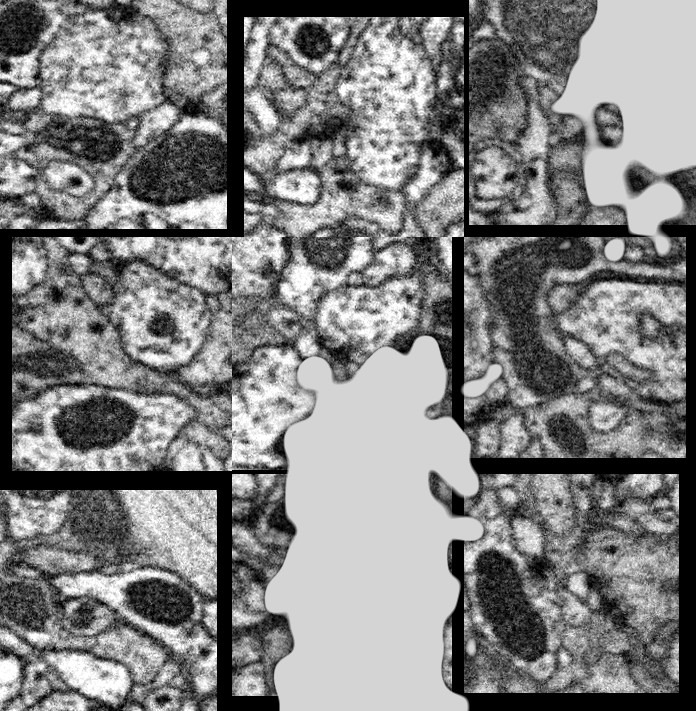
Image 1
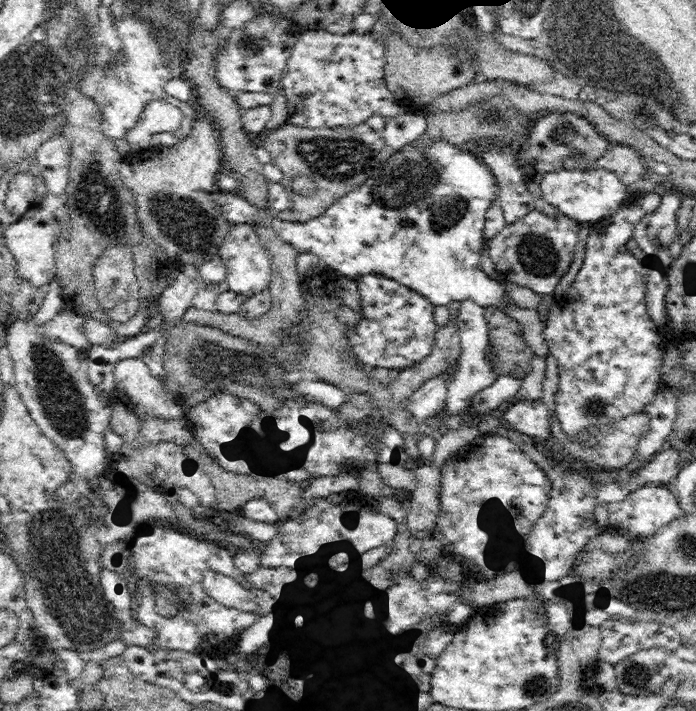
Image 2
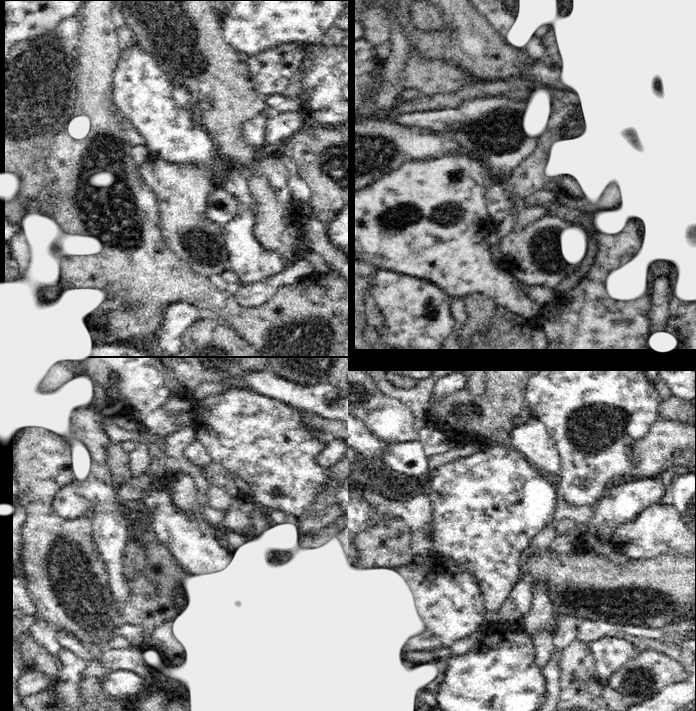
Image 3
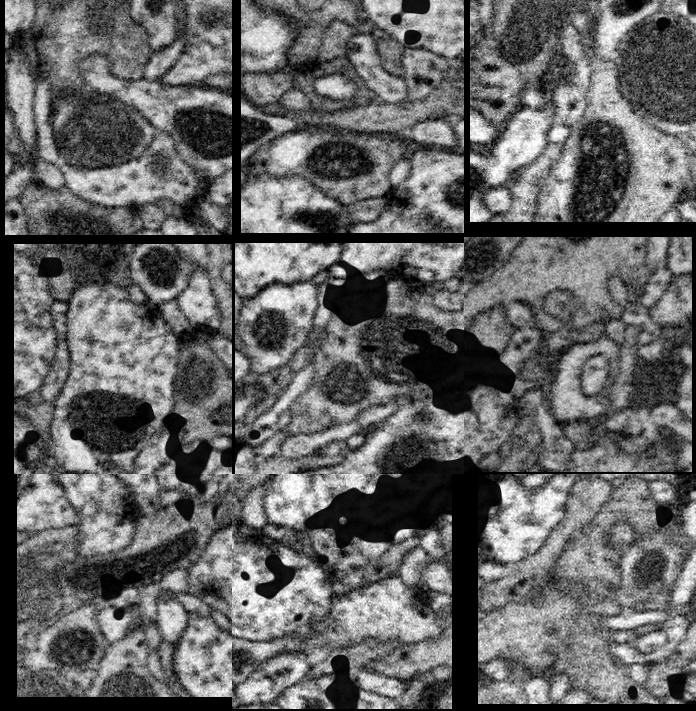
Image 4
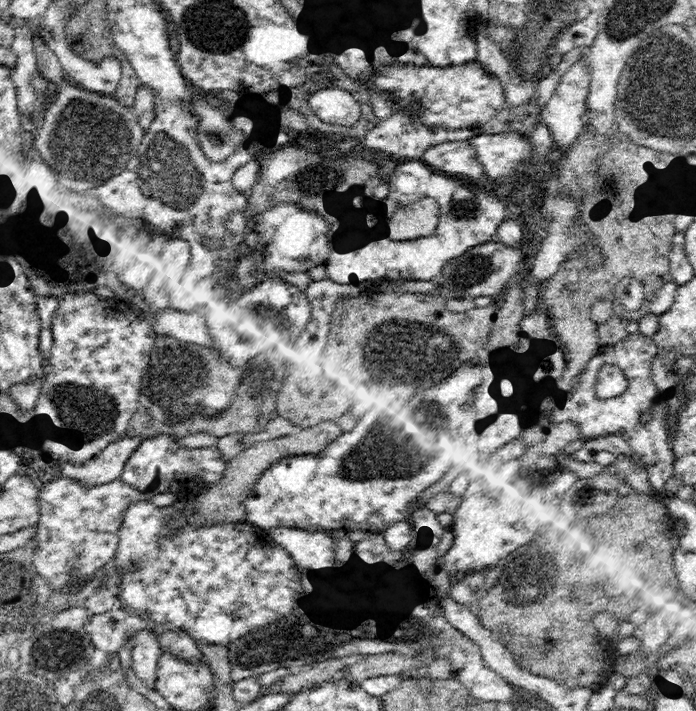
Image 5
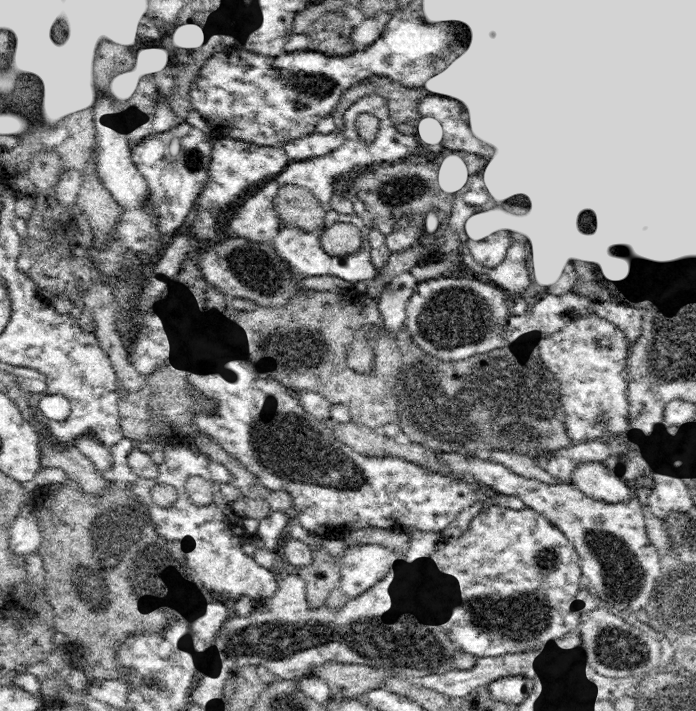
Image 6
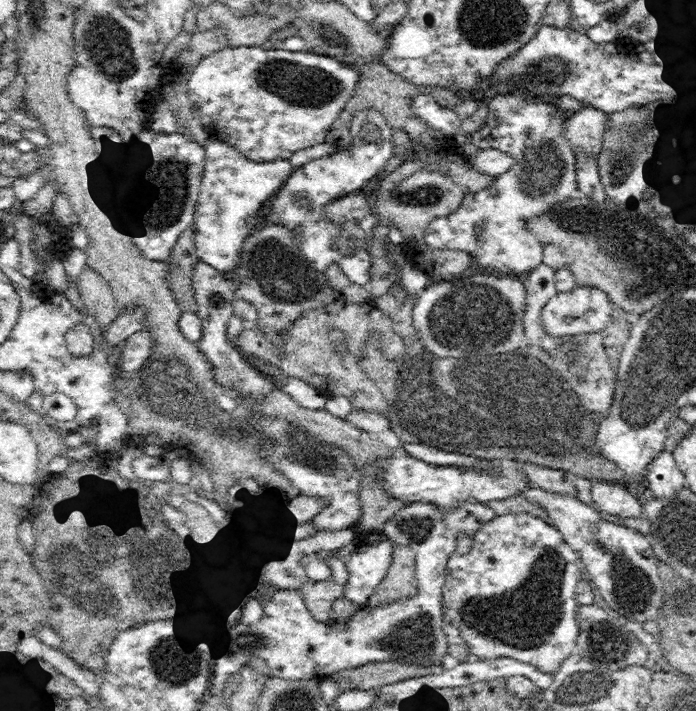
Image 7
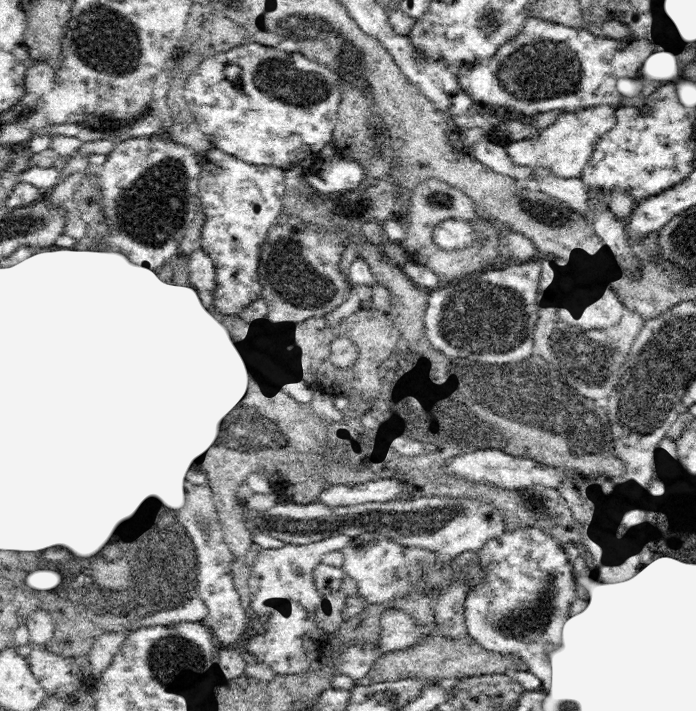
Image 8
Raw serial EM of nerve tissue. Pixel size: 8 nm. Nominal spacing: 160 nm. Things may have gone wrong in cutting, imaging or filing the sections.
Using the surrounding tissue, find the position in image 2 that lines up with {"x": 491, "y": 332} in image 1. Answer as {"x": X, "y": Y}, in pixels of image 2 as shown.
{"x": 37, "y": 586}

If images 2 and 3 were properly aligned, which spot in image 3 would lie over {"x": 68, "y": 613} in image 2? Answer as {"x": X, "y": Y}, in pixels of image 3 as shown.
{"x": 81, "y": 615}

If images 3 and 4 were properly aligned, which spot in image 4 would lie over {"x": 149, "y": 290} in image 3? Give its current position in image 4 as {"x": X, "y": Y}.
{"x": 547, "y": 288}

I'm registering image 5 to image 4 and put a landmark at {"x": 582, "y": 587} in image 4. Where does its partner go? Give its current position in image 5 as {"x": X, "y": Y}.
{"x": 561, "y": 589}

